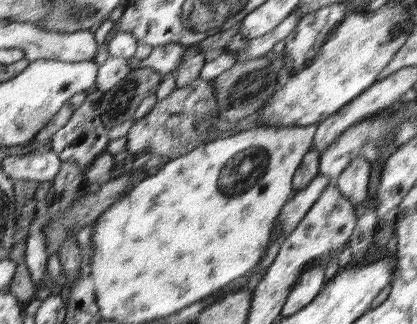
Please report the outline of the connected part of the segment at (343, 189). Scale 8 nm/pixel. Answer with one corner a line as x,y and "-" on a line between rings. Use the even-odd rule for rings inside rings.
363,156
354,157
351,164
337,179
337,190
348,197
360,211
362,201
369,195
369,180
371,175
370,162

